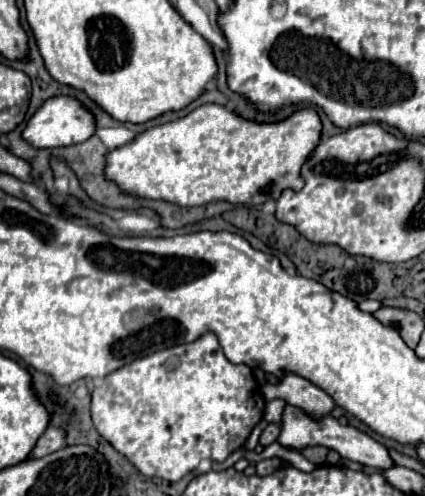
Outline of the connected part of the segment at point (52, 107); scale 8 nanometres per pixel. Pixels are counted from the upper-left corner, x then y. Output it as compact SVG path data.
M52 97L48 99L26 123L22 137L36 149L52 149L52 147L66 147L76 145L96 133L96 123L92 113L82 107L74 97Z

